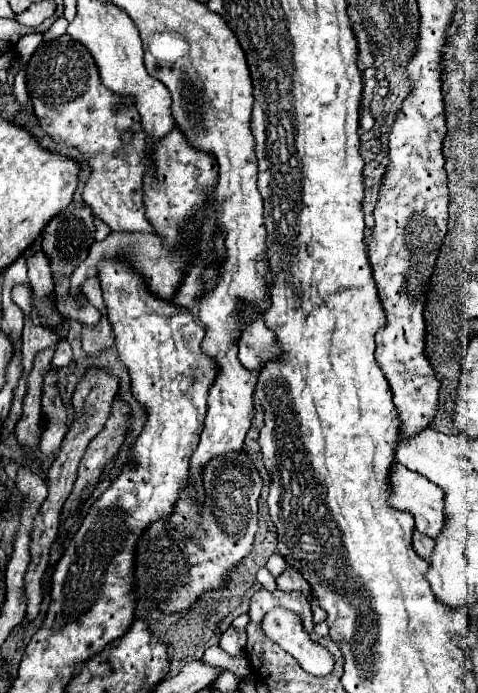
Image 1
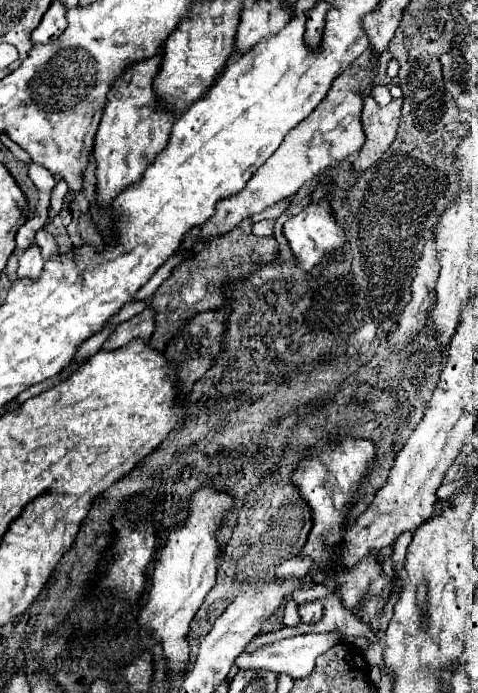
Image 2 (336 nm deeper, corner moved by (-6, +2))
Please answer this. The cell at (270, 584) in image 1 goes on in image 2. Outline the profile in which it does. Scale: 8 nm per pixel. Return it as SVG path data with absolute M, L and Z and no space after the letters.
M288 599L286 607L284 607L284 623L288 627L298 627L300 625L300 615L298 615L298 605L294 599Z

